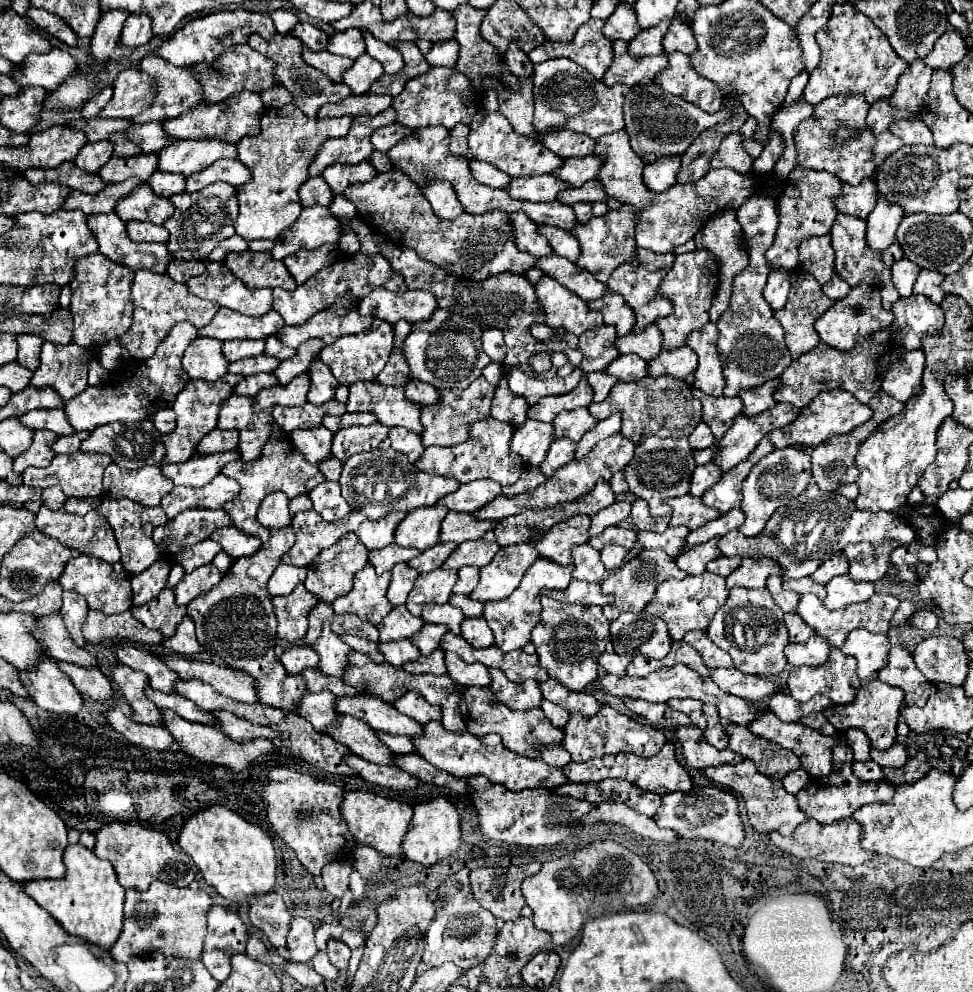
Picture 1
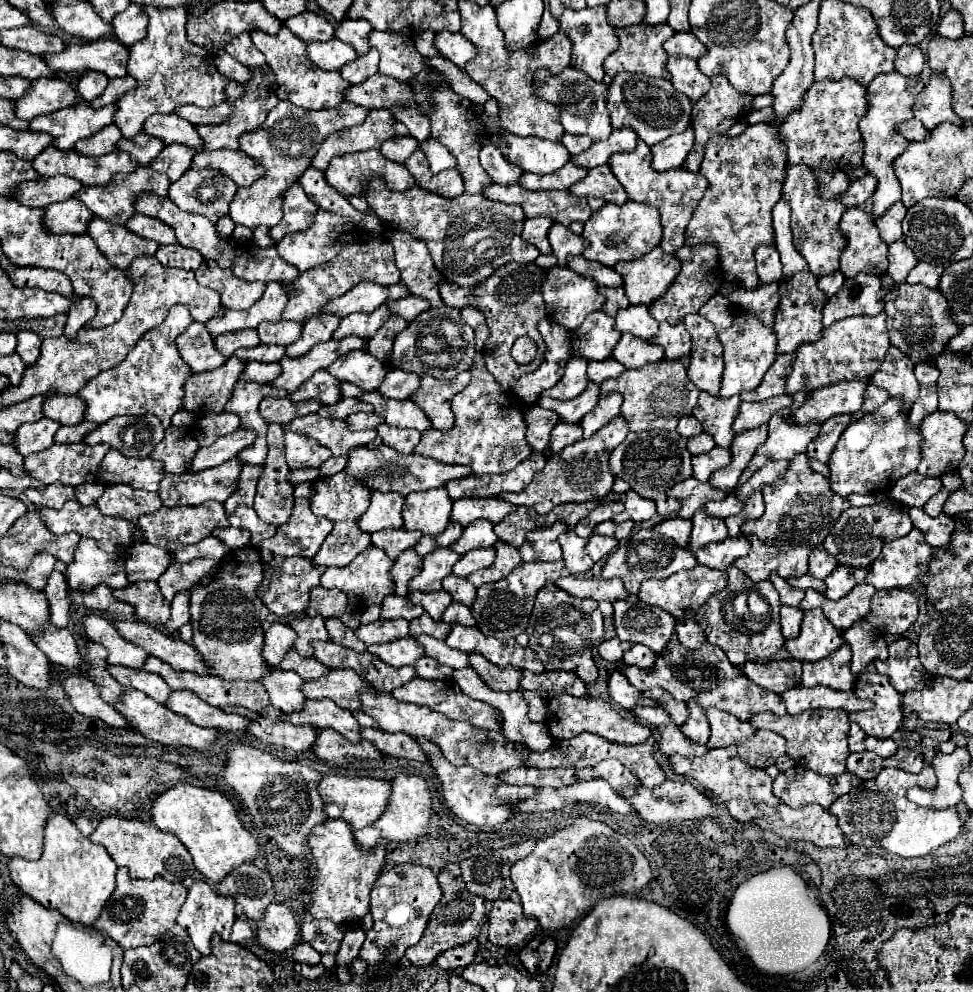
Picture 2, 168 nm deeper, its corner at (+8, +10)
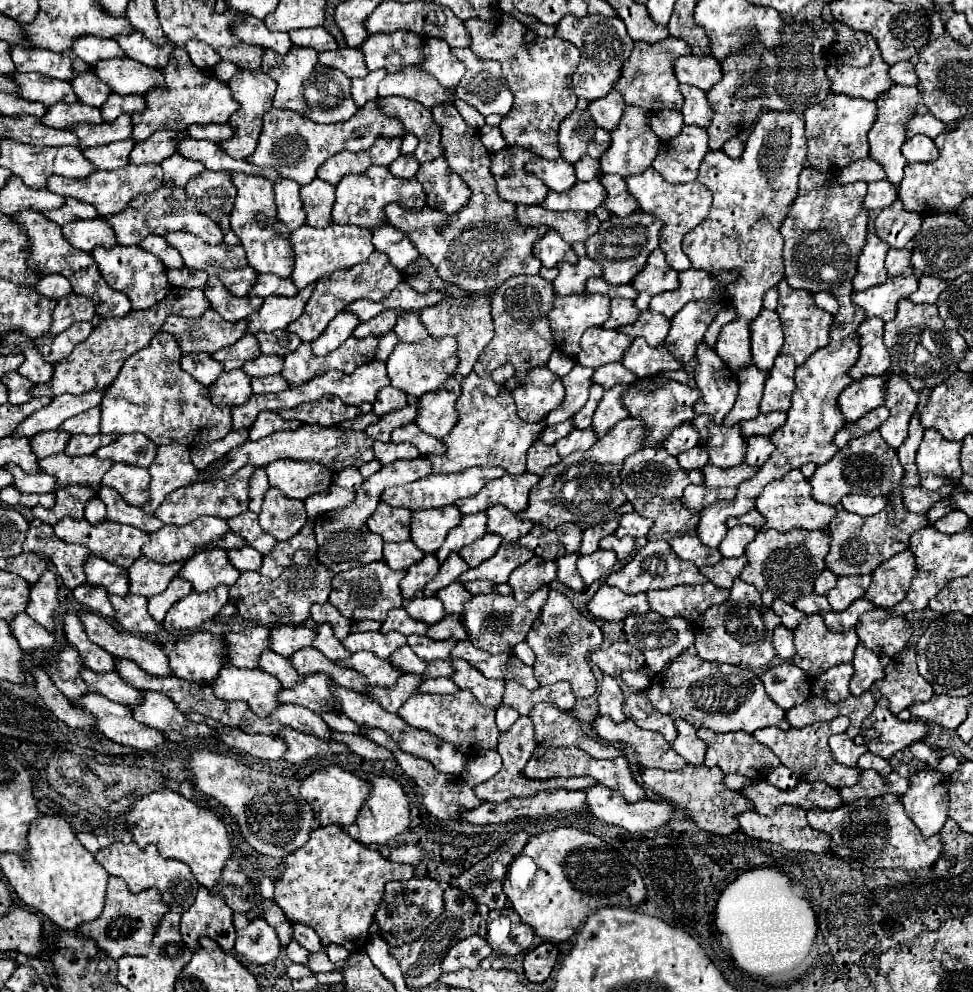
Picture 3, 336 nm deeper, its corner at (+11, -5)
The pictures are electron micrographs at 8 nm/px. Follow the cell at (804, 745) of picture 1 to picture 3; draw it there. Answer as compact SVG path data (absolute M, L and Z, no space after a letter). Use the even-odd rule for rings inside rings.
M837 716L829 722L817 722L805 728L789 728L789 730L779 730L779 728L761 728L757 732L753 732L753 738L761 744L765 744L767 748L771 748L777 758L781 760L783 766L787 766L795 776L799 776L799 780L805 782L825 782L831 788L845 788L845 786L853 786L859 782L859 768L849 768L843 766L839 762L833 760L831 748L829 748L829 736L837 734L837 732L845 732L849 726L849 718L847 716Z

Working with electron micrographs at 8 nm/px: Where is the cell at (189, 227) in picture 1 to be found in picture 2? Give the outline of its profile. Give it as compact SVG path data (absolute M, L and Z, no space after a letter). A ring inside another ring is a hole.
M190 167L178 181L170 185L170 199L182 211L200 213L216 223L228 215L228 205L236 195L236 183L216 169Z

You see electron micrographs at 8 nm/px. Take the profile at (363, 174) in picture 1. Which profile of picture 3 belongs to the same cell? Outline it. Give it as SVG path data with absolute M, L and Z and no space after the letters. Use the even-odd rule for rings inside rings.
M381 166L367 168L367 172L363 174L349 174L335 188L337 188L337 198L333 204L333 220L337 224L355 224L363 228L373 228L373 226L385 224L385 216L383 216L385 204L397 202L403 208L425 206L425 192L415 178L409 178L409 180L395 178L387 168L381 168Z

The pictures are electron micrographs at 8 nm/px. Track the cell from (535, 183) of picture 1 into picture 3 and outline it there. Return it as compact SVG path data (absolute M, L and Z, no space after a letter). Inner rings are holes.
M599 178L589 182L577 182L569 192L549 192L541 202L547 210L583 210L593 212L601 200L605 200L605 188Z

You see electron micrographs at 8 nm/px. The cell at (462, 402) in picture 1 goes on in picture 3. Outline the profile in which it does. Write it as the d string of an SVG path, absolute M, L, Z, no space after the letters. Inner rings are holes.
M449 378L447 384L441 384L439 392L427 392L419 400L419 412L415 418L415 424L435 436L437 440L443 440L455 426L457 422L457 412L455 412L455 402L461 396L461 386L459 380Z

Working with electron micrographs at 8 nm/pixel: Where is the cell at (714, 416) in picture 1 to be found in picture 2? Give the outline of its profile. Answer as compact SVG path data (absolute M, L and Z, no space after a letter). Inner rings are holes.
M700 393L692 415L702 423L702 429L714 437L718 447L728 449L736 435L732 431L732 423L740 413L738 407L740 407L738 397L724 399L724 397L710 397L708 393Z

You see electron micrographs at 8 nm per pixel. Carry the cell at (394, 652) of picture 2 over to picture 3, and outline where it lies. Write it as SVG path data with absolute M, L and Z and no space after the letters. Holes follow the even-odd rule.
M371 652L351 654L349 660L339 660L339 664L361 672L369 680L371 686L389 688L389 686L393 686L399 680L399 676L403 676L399 672L399 668L395 668L389 660L381 660L381 658L373 656Z

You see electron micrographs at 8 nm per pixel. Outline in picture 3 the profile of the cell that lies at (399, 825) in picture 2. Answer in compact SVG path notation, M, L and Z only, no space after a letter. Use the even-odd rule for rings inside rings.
M379 776L371 782L373 790L369 794L369 800L365 802L363 810L359 812L357 818L357 828L361 834L361 842L365 846L371 844L389 844L397 834L407 832L411 828L411 808L409 808L409 800L407 794L403 792L403 786L389 778L389 776Z

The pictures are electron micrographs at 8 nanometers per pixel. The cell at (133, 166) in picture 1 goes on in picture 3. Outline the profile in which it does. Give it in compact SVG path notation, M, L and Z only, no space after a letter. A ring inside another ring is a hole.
M161 130L149 136L149 140L135 144L135 148L129 154L131 164L161 164L165 158L169 158L175 152L175 142L173 138L179 136L173 130Z

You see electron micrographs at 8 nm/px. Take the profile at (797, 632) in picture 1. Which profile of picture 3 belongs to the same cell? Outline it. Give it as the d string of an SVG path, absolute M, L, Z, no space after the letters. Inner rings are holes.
M783 624L777 626L775 636L773 636L773 646L775 652L781 660L789 660L795 656L795 644L793 644L793 632L789 628L785 628Z

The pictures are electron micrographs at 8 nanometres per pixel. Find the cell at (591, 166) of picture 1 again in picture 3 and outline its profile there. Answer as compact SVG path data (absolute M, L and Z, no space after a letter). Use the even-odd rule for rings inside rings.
M629 106L625 110L625 116L621 118L621 124L611 132L609 150L599 160L599 164L601 164L599 172L601 174L617 174L621 178L627 178L627 176L633 176L633 174L641 174L651 166L651 162L657 156L657 150L659 150L661 142L657 142L657 136L653 136L649 132L647 114L649 112L645 108L637 108L637 106Z

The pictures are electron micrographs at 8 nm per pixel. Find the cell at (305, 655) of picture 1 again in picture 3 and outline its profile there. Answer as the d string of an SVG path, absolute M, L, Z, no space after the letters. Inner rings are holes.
M253 626L239 634L227 634L227 660L237 668L259 668L259 656L269 648L271 630L267 626Z

